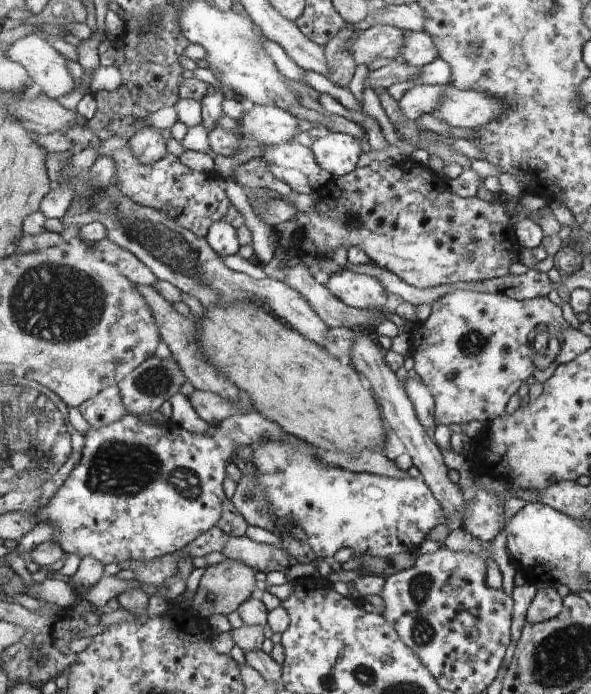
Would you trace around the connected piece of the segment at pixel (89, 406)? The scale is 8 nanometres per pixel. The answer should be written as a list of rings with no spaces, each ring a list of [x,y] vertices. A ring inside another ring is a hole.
[[[117,385],[103,389],[96,397],[78,407],[78,410],[90,426],[96,429],[109,426],[128,414],[121,389]]]

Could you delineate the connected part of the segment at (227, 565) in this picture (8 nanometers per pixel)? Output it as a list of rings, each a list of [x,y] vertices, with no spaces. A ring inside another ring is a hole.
[[[232,559],[208,566],[200,579],[190,610],[200,618],[237,611],[245,601],[249,600],[249,596],[255,590],[255,573],[256,571],[245,563]]]

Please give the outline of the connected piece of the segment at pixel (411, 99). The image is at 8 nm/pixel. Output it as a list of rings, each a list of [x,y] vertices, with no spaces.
[[[419,85],[408,90],[398,102],[401,114],[409,120],[417,120],[421,114],[431,113],[439,104],[446,86]]]

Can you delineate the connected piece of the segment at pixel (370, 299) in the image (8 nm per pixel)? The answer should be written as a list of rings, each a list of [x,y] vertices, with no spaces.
[[[349,269],[333,273],[325,286],[345,304],[363,310],[385,306],[389,296],[378,278]]]

